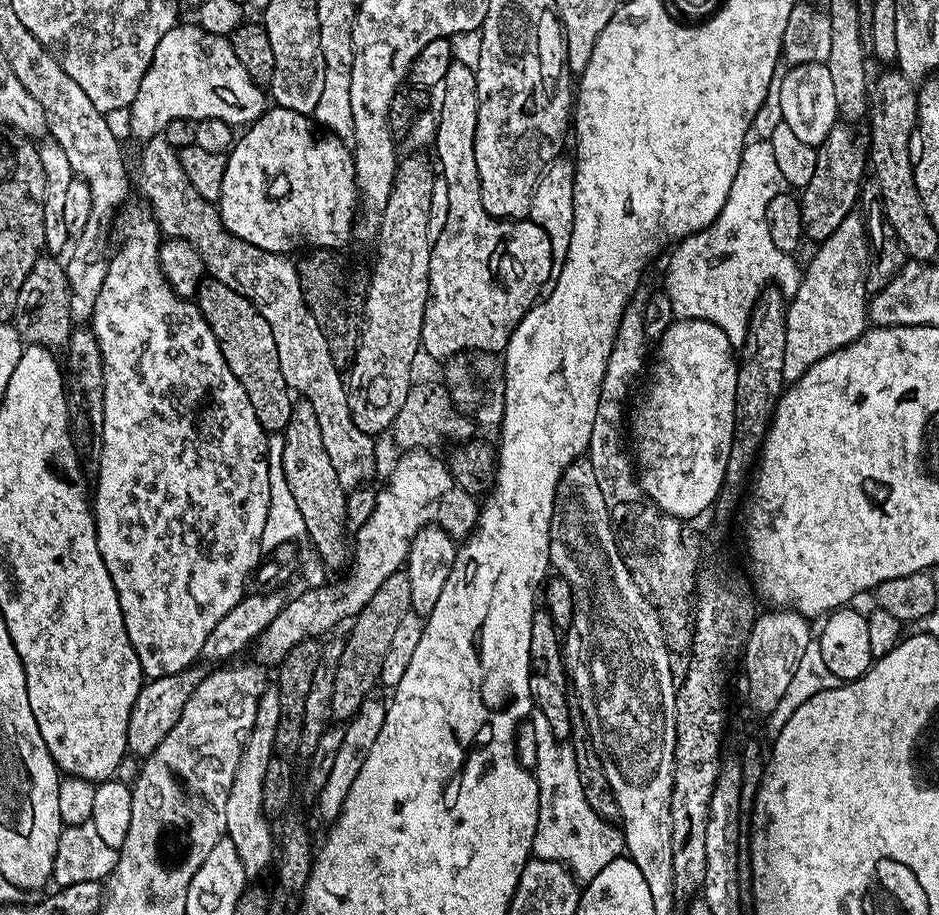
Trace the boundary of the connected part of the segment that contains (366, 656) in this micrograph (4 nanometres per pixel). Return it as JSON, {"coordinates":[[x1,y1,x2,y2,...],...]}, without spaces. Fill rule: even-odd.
{"coordinates":[[401,570,390,574,386,582,366,602,366,606,356,617,352,629,348,632,348,637,342,640,344,649,338,658,338,666,334,674,334,702,332,703,332,715,337,721,347,722,356,715,356,711,373,695,372,692,380,684,380,671,382,670,382,658,394,639,394,633,398,630,398,621,401,620,408,611,412,603,410,602,410,578,407,571]]}

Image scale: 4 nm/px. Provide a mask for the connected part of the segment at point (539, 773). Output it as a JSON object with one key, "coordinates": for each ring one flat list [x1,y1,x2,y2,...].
{"coordinates":[[538,711,531,713,531,724,532,736,536,739,535,778,550,778,552,782,558,782,558,816,550,828,538,828,534,834,532,856,538,860,563,862,577,881,593,880,602,866,610,866,610,862,614,862,625,851,623,831,615,823,598,815,582,794,582,782,578,780,578,766,574,762,571,743,556,737,545,715]]}

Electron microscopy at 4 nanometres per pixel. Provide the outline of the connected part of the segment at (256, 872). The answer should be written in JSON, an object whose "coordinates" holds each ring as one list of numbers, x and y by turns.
{"coordinates":[[253,734,244,744,244,753,240,756,238,770,234,774,234,782,230,782,230,794,226,798,226,836,234,842,234,850,238,850,238,858,242,858,245,877,260,876,269,868,274,860,274,828,271,828,269,817,262,806,262,778,266,775,266,766,274,755,271,735]]}

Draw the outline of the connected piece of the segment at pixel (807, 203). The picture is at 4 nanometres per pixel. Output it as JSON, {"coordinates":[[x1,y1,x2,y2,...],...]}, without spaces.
{"coordinates":[[837,122,826,134,824,141,816,148,814,174,810,182,799,193,800,221,804,227,804,235,810,241,819,242,830,238,846,217,853,215,856,199,860,196,860,183,866,176,866,165,870,160,870,152,866,140,855,132,855,127,844,122]]}

